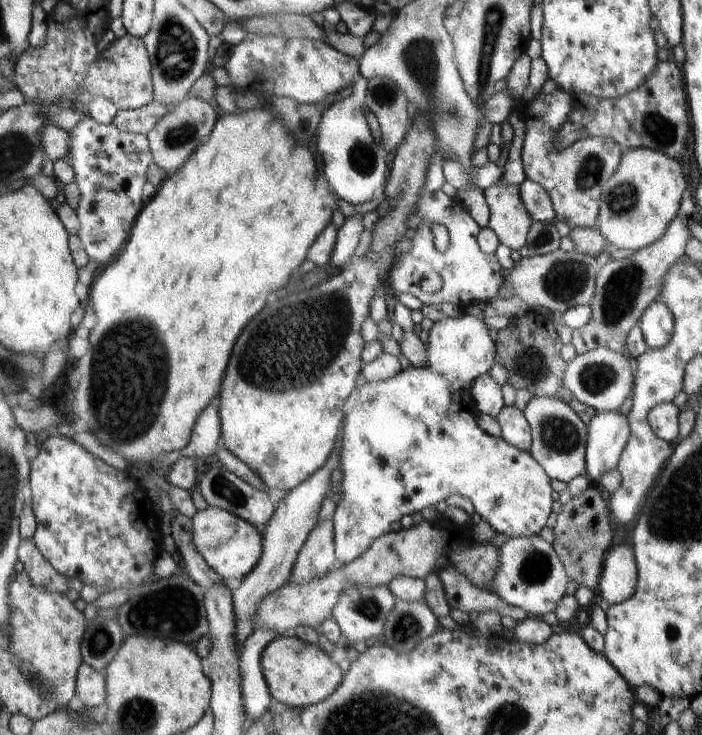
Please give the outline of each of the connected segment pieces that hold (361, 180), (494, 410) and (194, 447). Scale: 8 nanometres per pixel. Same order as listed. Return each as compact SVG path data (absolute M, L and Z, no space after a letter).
M358 74L353 82L352 94L324 109L315 138L324 163L322 174L337 198L346 200L352 206L364 204L380 195L388 177L391 157L372 138L365 116L365 111L368 110L365 105L366 93L367 80Z
M489 372L477 376L469 392L472 393L473 404L477 406L477 410L489 414L492 418L496 418L505 405L501 386Z
M218 404L206 406L198 415L188 444L182 449L183 457L210 456L221 446L220 417Z

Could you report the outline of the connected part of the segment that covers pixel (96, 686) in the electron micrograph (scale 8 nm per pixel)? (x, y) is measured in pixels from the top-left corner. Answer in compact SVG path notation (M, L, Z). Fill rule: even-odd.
M82 663L77 670L75 694L86 709L96 708L106 700L105 675Z

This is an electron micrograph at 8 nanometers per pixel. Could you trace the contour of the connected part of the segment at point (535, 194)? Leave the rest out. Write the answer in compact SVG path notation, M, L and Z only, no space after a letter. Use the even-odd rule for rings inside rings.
M525 179L518 188L522 202L534 221L557 223L552 201L542 186L533 180Z

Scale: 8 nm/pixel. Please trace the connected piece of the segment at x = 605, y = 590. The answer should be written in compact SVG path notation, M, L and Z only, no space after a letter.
M612 546L605 554L597 592L610 605L628 600L637 587L637 564L631 546Z

